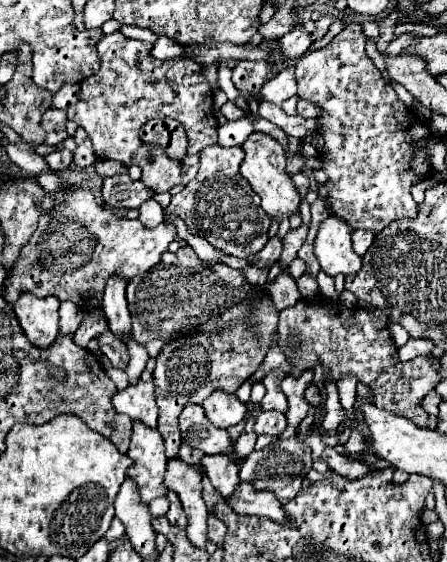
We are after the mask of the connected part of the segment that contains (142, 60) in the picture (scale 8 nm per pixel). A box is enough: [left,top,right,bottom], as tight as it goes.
[68,33,218,191]

